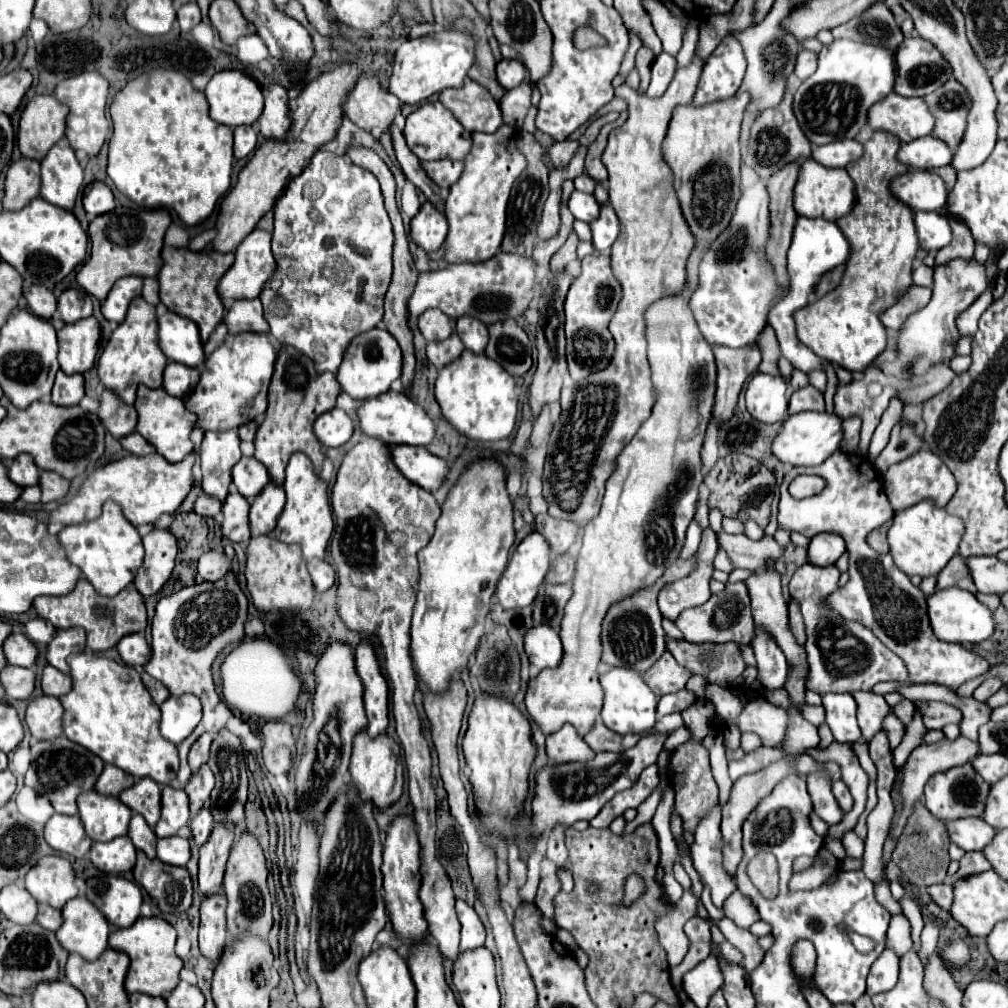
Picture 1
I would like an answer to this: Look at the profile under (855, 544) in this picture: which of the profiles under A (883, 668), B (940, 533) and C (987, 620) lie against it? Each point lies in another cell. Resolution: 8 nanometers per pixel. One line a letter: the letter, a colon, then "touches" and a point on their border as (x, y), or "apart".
A: touches (867, 629)
B: touches (897, 566)
C: touches (935, 634)

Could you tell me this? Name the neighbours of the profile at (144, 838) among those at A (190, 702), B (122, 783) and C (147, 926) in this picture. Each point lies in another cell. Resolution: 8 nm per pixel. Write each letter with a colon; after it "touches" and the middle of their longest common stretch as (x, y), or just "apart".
A: apart
B: apart
C: apart

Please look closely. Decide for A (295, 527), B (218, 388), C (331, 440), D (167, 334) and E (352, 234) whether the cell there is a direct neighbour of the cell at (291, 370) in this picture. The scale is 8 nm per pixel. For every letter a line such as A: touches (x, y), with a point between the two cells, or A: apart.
A: touches (307, 457)
B: touches (268, 389)
C: touches (313, 430)
D: apart
E: touches (309, 357)

